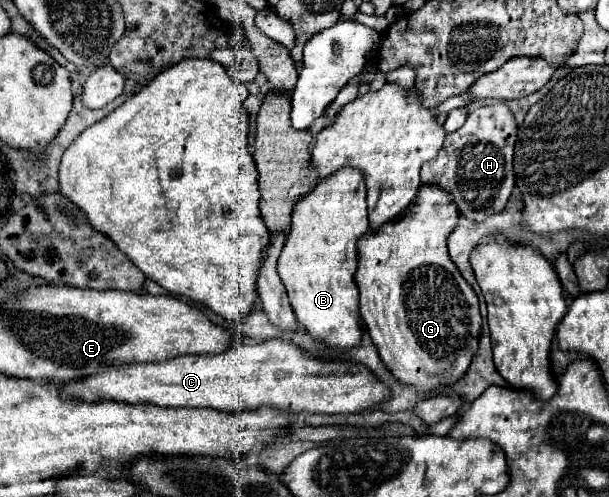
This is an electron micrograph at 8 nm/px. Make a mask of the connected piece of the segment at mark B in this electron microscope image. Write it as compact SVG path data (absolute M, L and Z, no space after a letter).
M341 169L295 203L291 231L279 255L277 273L289 293L299 325L307 329L311 339L329 349L349 351L359 347L363 339L355 269L359 257L357 243L367 231L365 181L359 171Z

